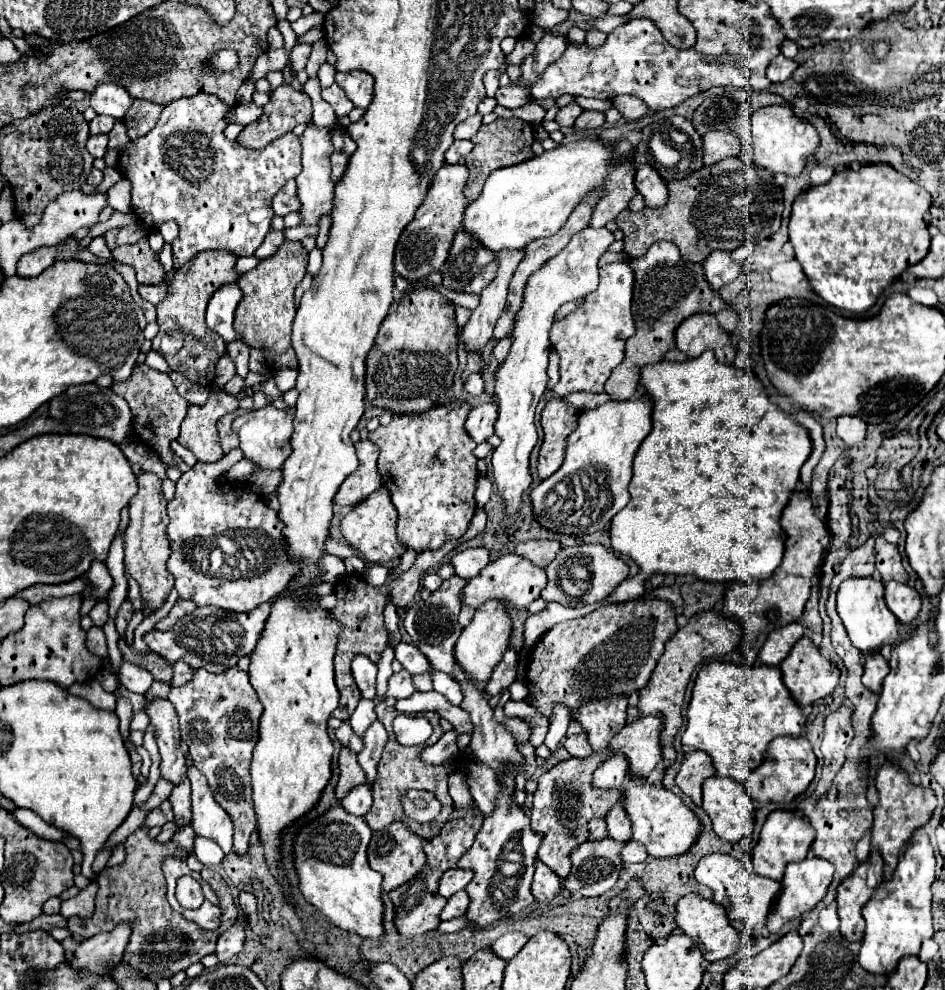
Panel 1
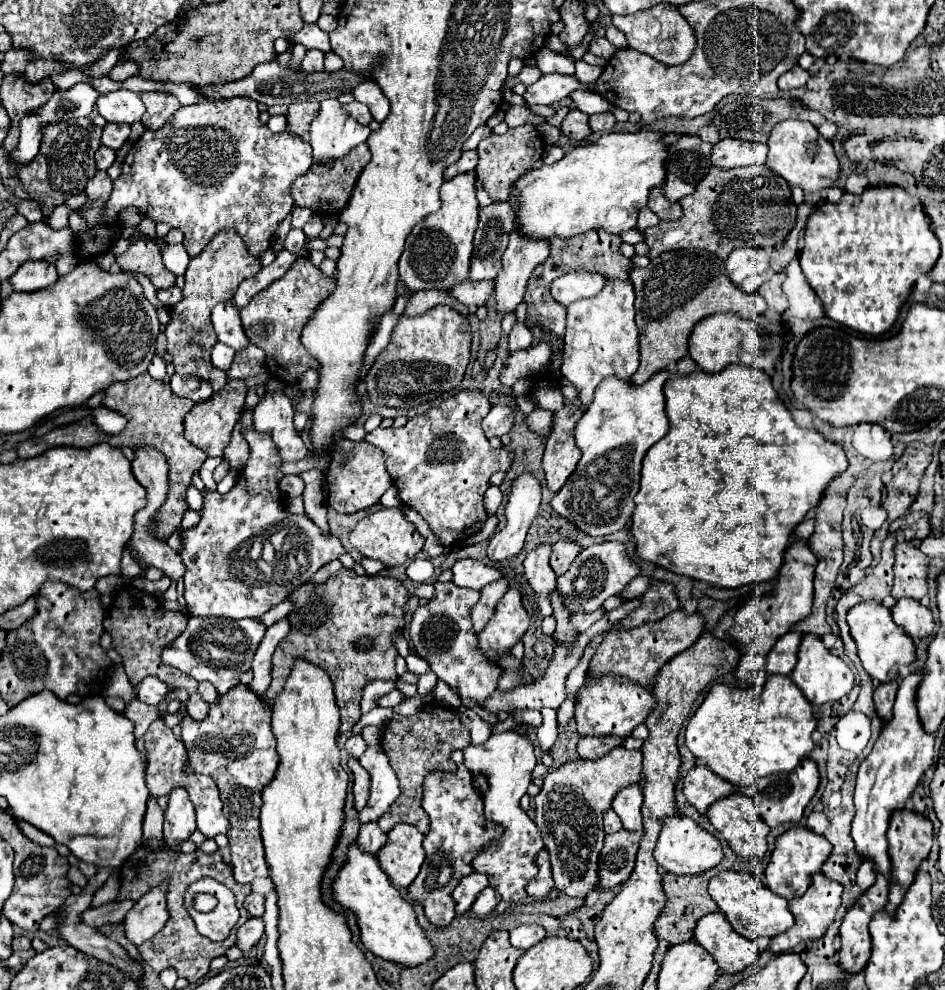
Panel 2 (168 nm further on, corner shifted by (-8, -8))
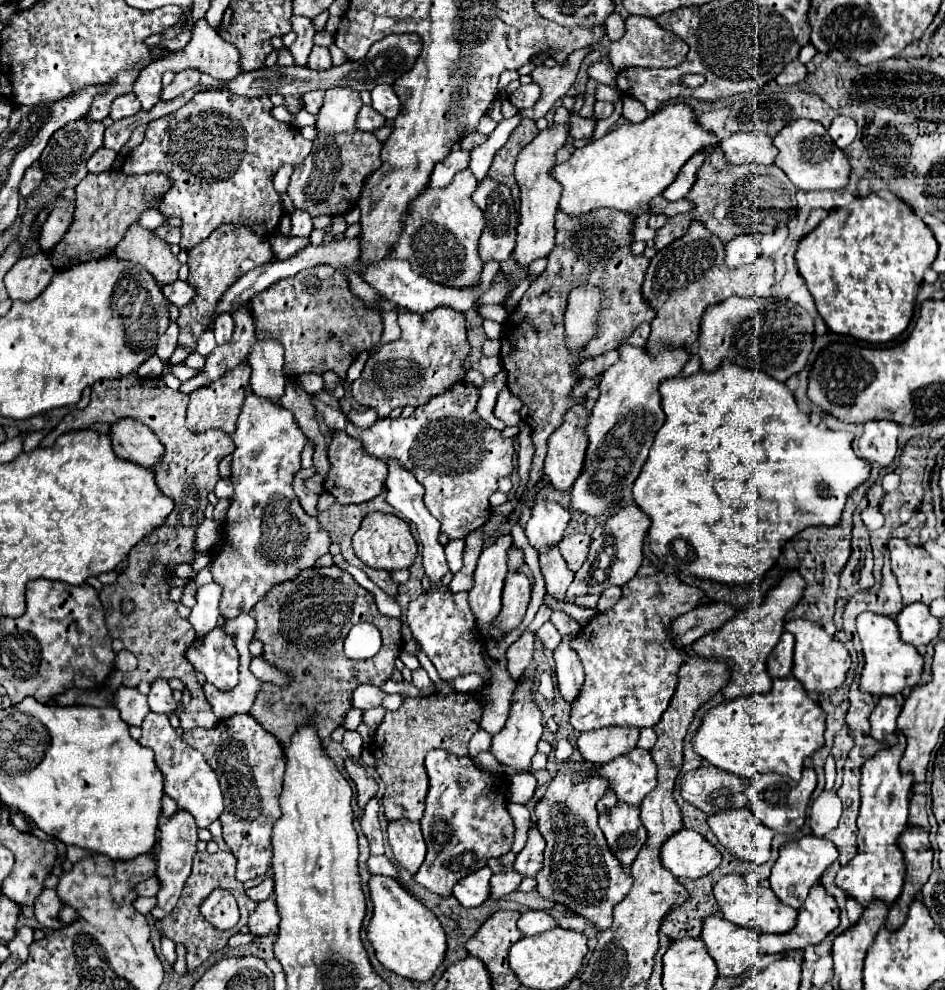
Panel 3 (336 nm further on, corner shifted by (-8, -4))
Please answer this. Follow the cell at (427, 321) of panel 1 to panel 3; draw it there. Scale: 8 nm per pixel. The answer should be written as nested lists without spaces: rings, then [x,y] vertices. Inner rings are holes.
[[[440,306],[426,314],[414,314],[414,312],[402,312],[398,316],[398,324],[402,328],[402,336],[394,342],[388,342],[372,354],[362,370],[362,376],[350,384],[352,396],[358,404],[376,410],[380,418],[388,418],[390,412],[396,406],[420,406],[426,404],[432,396],[438,396],[440,392],[448,390],[452,384],[464,380],[464,358],[470,354],[470,346],[466,340],[466,318],[462,312],[456,312],[452,308]]]

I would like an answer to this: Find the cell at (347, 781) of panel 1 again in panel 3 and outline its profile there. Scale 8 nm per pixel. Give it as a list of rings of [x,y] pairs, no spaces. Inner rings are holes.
[[[350,758],[344,760],[344,768],[346,768],[348,776],[354,780],[356,788],[358,788],[358,806],[364,808],[364,806],[368,804],[368,800],[376,796],[378,784],[376,784],[376,780],[374,780],[362,766],[358,766],[358,764],[356,764],[354,760],[350,760]]]

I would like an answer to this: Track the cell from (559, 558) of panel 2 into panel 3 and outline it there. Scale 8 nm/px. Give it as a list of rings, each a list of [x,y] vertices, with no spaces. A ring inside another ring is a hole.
[[[572,534],[560,540],[560,552],[562,558],[566,560],[570,570],[578,570],[584,564],[584,558],[588,558],[588,548],[590,548],[592,538],[588,534]]]

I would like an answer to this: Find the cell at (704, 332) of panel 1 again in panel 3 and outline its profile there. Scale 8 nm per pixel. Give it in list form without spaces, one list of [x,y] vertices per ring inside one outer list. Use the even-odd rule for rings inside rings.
[[[732,296],[724,302],[710,306],[704,312],[698,356],[706,372],[716,370],[722,360],[736,362],[738,366],[754,368],[766,372],[768,376],[786,382],[790,376],[798,374],[812,352],[814,342],[814,320],[798,304],[788,298],[740,298]]]

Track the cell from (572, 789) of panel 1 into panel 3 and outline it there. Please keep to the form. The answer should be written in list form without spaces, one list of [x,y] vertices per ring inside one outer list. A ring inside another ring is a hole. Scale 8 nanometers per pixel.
[[[580,764],[560,766],[556,778],[550,782],[544,798],[536,804],[538,830],[546,840],[544,864],[536,874],[536,890],[546,900],[564,904],[570,912],[586,918],[596,930],[612,926],[612,908],[628,894],[632,886],[632,874],[616,860],[608,850],[606,838],[598,828],[596,802],[608,788],[608,782],[598,776],[590,776],[580,784],[570,782],[572,768],[586,768]]]

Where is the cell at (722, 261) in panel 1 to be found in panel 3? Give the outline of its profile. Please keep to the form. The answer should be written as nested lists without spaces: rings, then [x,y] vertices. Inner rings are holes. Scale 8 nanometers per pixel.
[[[752,232],[744,236],[736,236],[726,244],[726,264],[732,268],[752,264],[760,256],[760,238],[762,234]]]

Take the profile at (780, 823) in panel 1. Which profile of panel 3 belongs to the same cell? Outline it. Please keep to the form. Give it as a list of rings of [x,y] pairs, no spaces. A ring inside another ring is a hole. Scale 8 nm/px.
[[[804,836],[800,840],[788,842],[780,848],[780,858],[776,860],[776,864],[772,866],[772,876],[770,876],[770,888],[772,892],[780,898],[782,904],[792,906],[792,908],[800,908],[808,896],[808,890],[812,886],[816,886],[820,882],[820,876],[824,874],[824,870],[836,862],[838,858],[838,850],[836,846],[826,840],[826,838],[816,838],[816,836]]]

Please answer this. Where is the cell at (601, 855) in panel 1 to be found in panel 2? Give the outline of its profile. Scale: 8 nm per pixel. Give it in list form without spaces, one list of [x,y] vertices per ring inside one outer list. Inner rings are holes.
[[[620,830],[604,838],[604,848],[600,852],[598,864],[598,888],[608,890],[620,886],[628,880],[634,870],[636,852],[642,840],[642,832]]]

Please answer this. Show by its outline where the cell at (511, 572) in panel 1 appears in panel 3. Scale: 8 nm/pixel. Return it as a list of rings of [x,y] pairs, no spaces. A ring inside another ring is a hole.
[[[540,498],[532,506],[530,520],[526,522],[526,536],[530,544],[542,552],[550,544],[556,544],[562,540],[562,532],[566,530],[570,522],[570,512],[562,508],[558,502],[552,502],[548,498]]]

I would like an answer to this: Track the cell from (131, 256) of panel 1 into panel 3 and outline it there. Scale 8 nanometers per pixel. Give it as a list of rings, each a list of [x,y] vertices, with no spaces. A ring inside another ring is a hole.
[[[138,222],[128,228],[114,254],[120,260],[132,260],[142,264],[160,286],[170,284],[178,278],[180,262],[170,252],[170,246],[156,234],[152,234],[152,230],[142,228]]]

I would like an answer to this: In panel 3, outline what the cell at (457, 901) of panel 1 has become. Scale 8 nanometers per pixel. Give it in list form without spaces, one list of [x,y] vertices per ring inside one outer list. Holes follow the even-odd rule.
[[[500,872],[492,876],[492,898],[502,898],[504,894],[516,890],[522,882],[522,876],[514,872]]]

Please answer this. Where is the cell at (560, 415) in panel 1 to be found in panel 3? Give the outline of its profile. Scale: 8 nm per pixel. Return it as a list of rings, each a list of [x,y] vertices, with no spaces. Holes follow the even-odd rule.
[[[576,404],[564,416],[564,424],[548,438],[548,454],[544,460],[544,474],[550,478],[556,490],[570,490],[580,476],[584,456],[588,448],[586,424],[590,410]]]

